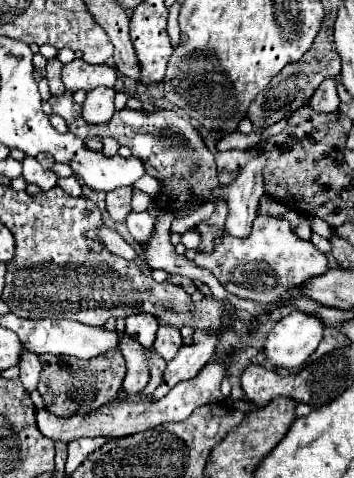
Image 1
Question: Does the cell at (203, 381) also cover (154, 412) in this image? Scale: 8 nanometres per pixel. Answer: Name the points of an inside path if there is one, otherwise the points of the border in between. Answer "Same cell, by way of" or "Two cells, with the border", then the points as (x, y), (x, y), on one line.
Same cell, by way of (179, 390)

